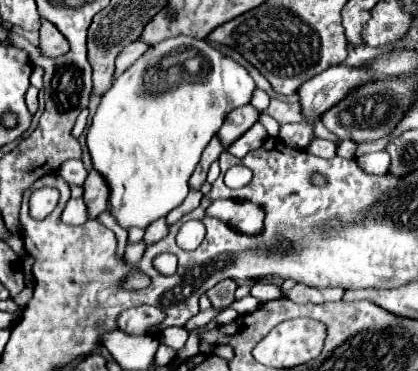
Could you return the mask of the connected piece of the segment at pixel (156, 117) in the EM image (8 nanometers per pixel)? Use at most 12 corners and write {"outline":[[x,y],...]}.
{"outline":[[204,39],[152,45],[86,135],[108,213],[166,217],[254,79]]}

